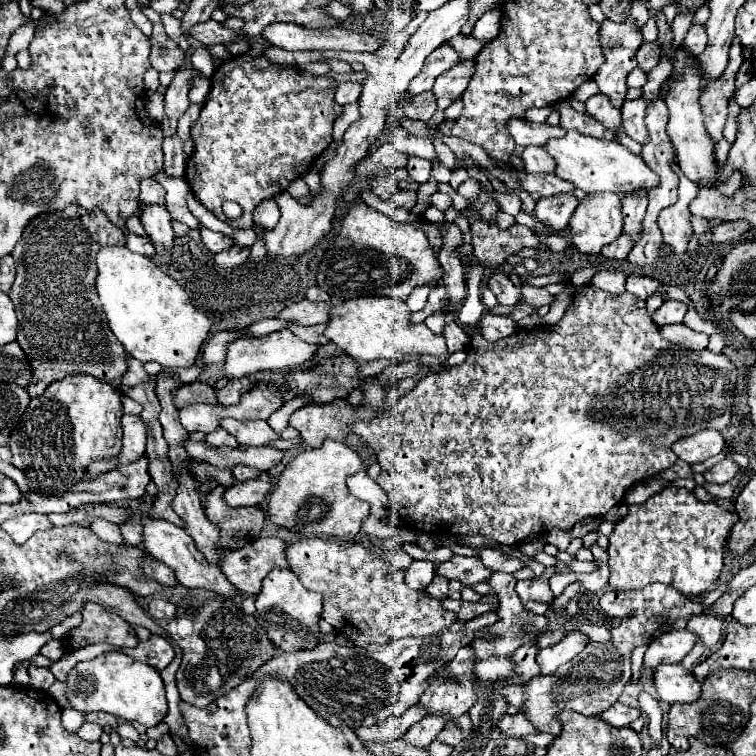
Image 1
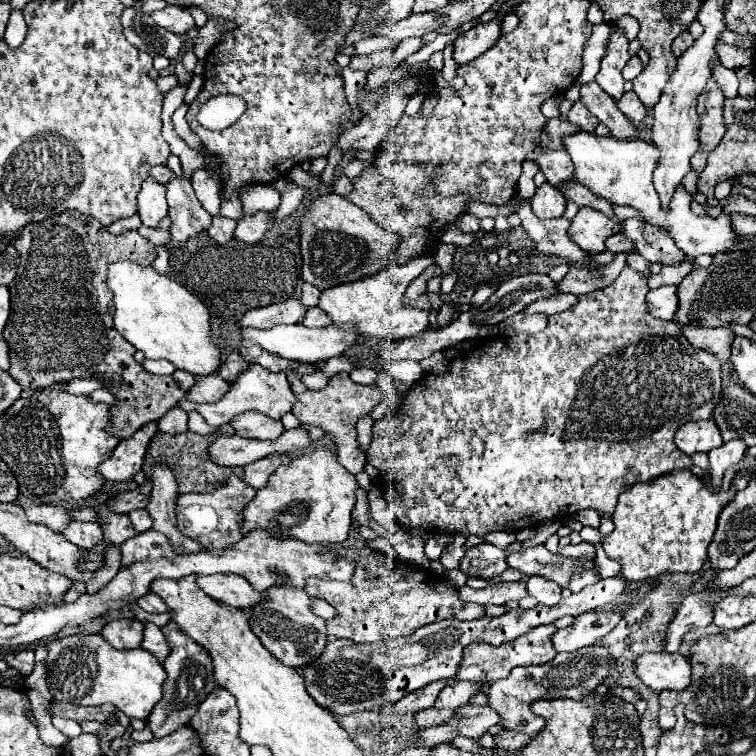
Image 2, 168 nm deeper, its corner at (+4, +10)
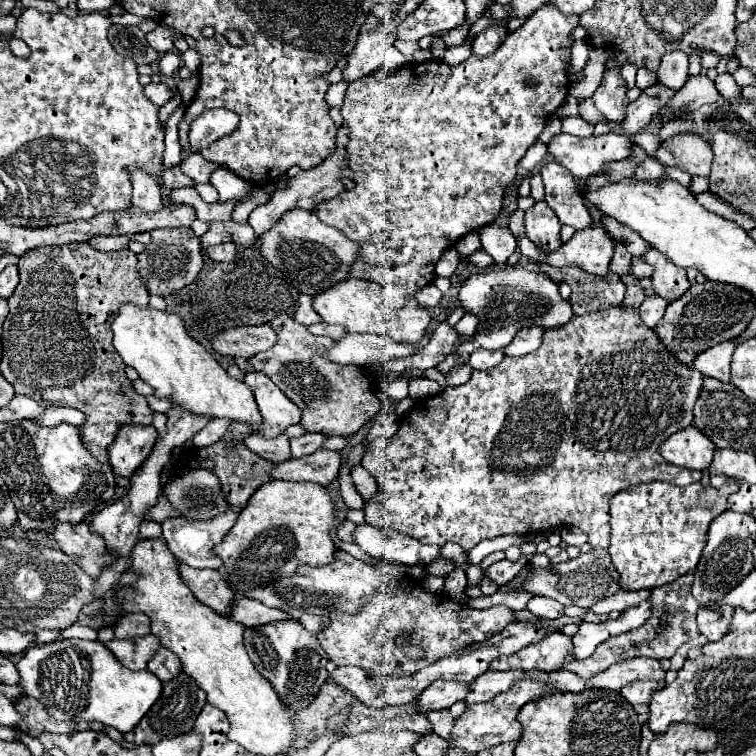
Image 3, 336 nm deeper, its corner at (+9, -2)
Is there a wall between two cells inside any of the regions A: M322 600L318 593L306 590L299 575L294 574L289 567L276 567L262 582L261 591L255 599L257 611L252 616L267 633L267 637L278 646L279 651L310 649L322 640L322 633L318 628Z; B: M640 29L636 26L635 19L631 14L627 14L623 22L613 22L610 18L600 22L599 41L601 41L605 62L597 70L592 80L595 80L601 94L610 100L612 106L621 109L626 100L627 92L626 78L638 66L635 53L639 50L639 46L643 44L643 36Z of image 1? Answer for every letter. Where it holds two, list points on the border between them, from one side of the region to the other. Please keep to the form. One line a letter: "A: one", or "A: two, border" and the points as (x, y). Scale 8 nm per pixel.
A: one
B: one

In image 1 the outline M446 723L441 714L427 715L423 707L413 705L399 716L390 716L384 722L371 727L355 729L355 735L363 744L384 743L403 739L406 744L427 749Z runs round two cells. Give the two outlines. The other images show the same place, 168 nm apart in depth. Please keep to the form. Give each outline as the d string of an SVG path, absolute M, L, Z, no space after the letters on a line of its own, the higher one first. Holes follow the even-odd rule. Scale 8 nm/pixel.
M413 705L405 713L399 716L390 716L384 722L377 723L371 727L360 727L355 729L355 735L363 744L370 745L372 742L384 743L400 739L427 715L423 707Z
M441 714L425 715L414 726L411 726L401 739L413 747L427 749L431 742L434 742L437 734L443 730L445 723L445 717Z

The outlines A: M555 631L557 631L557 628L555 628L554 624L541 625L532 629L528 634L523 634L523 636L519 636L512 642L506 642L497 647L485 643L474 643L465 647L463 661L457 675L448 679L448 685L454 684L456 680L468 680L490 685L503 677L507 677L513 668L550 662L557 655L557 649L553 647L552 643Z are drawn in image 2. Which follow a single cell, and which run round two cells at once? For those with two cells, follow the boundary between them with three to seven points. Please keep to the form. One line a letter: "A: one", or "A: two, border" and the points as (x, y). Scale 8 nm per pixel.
A: one

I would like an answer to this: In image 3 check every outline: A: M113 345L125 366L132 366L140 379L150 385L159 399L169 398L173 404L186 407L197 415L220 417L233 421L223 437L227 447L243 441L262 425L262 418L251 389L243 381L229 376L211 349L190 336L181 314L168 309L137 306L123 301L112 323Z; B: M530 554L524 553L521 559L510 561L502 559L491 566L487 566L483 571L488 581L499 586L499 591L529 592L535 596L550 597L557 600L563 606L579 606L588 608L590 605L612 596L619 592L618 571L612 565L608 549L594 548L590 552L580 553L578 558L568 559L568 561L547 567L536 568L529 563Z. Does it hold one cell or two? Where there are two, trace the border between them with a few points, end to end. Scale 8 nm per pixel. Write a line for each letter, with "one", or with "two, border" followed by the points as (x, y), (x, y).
A: one
B: two, border (528, 562), (513, 578), (499, 586)

